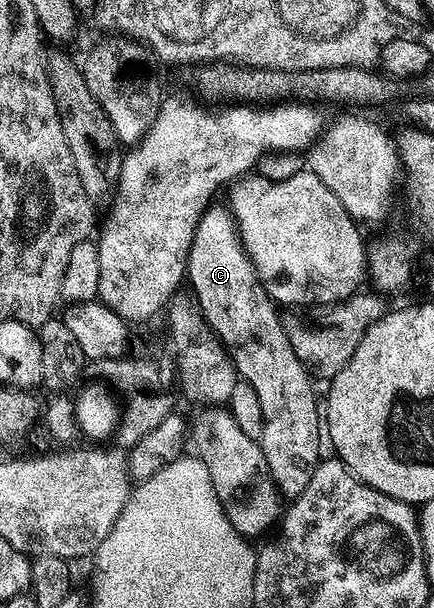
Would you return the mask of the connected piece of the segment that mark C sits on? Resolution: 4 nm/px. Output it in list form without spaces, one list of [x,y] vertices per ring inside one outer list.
[[[210,205],[198,222],[192,237],[190,256],[186,258],[188,287],[206,323],[226,347],[239,376],[260,397],[264,413],[264,433],[260,440],[270,479],[279,496],[293,501],[312,481],[312,473],[320,462],[317,437],[320,426],[320,403],[314,400],[311,372],[296,357],[292,341],[288,341],[279,308],[259,281],[252,261],[242,248],[234,216],[225,206]]]

